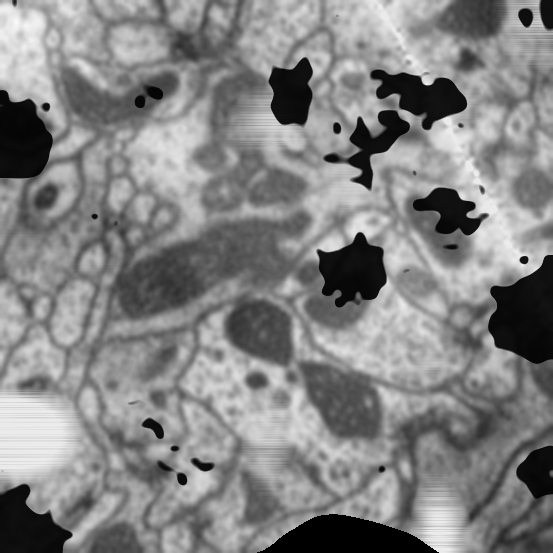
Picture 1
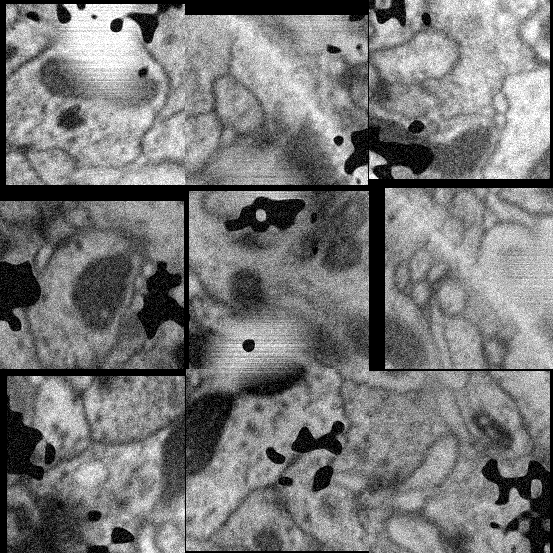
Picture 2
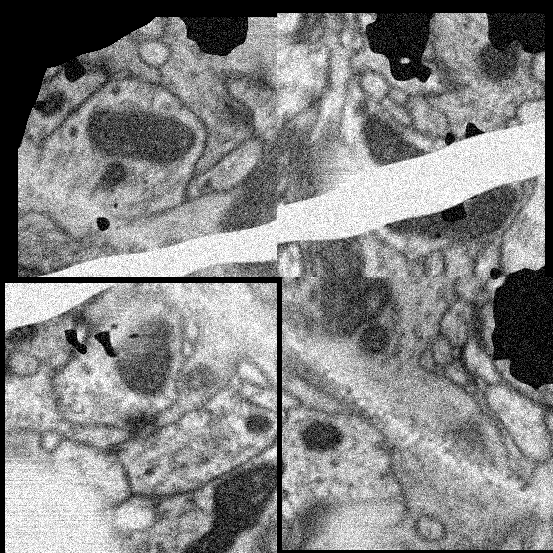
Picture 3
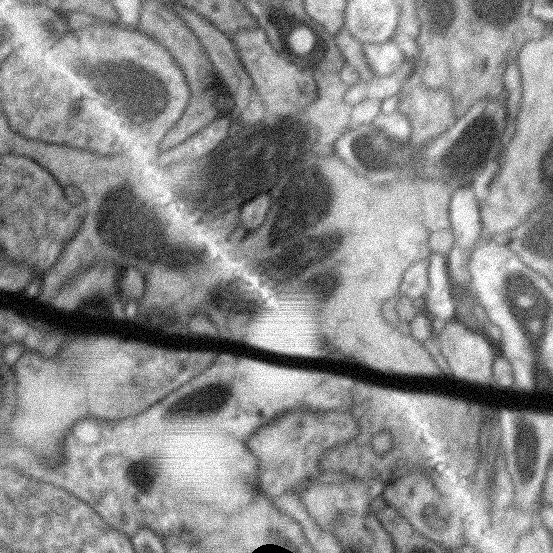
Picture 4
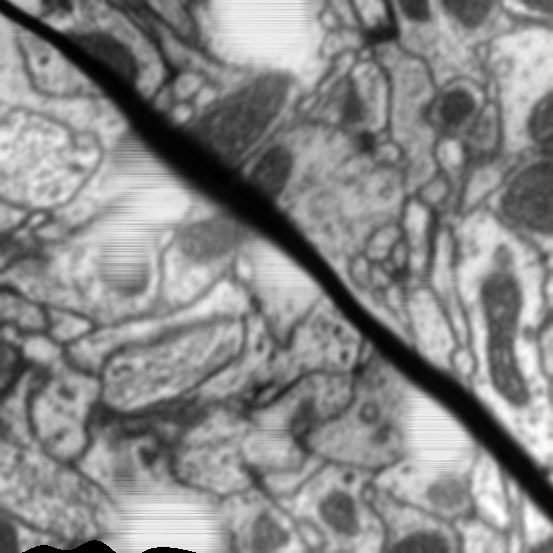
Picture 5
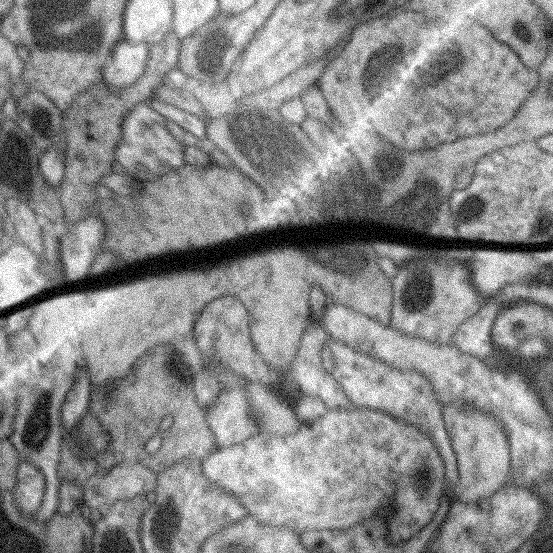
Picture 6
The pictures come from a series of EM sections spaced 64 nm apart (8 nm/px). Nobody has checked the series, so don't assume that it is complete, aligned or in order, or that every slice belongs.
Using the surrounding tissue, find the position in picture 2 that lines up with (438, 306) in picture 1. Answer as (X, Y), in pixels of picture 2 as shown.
(106, 358)

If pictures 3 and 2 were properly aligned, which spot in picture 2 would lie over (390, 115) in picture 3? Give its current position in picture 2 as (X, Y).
(376, 104)

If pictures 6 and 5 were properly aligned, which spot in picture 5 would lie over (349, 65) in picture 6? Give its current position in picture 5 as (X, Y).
(152, 58)

